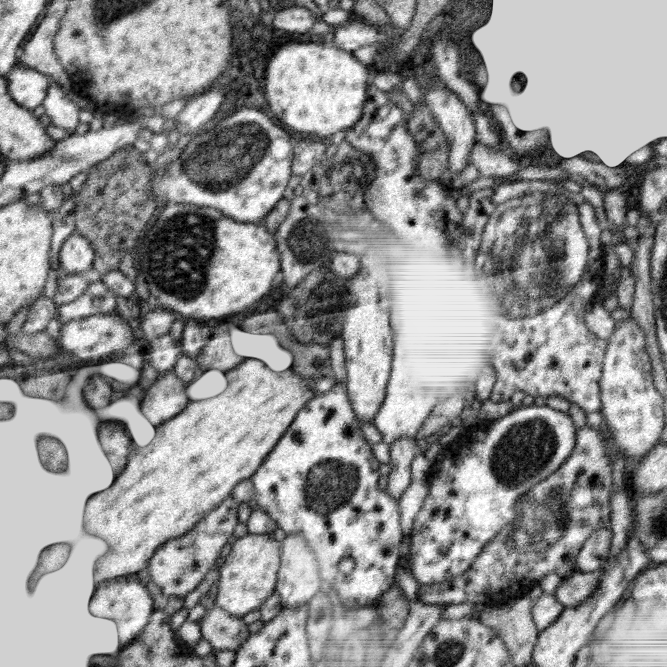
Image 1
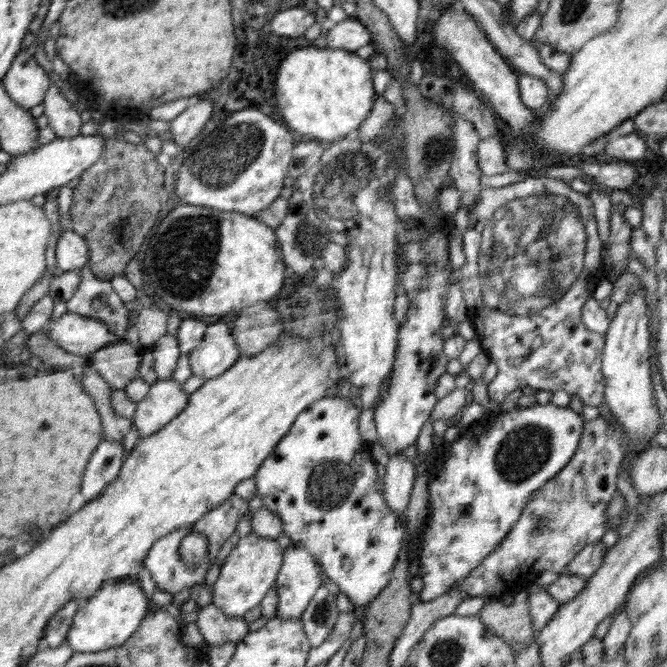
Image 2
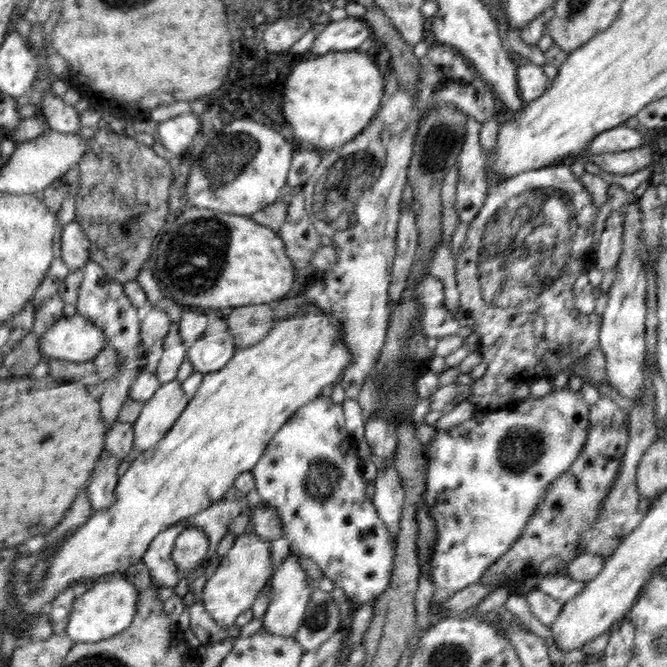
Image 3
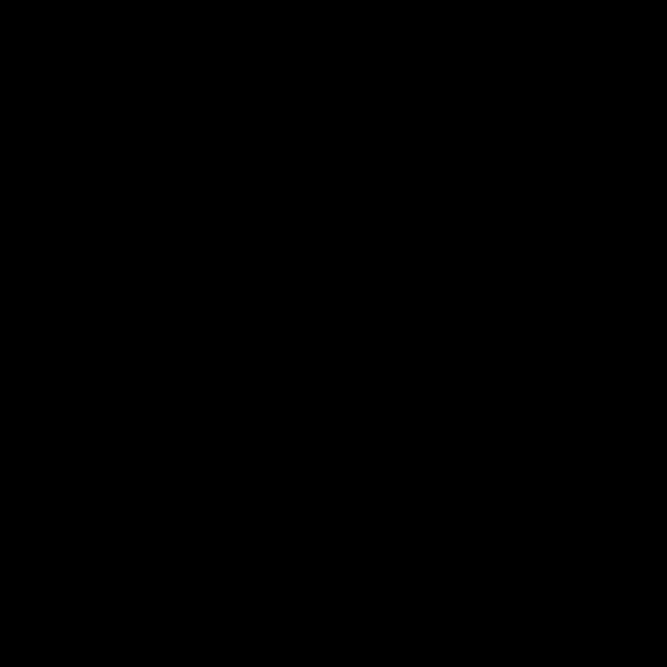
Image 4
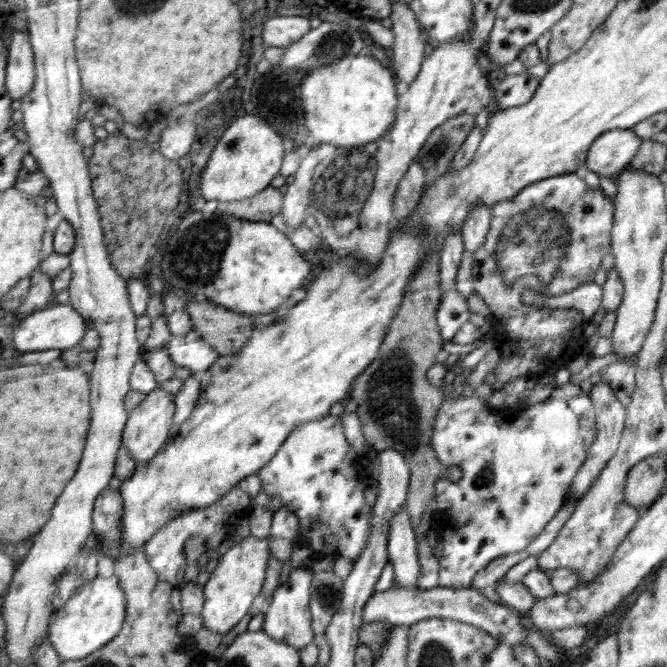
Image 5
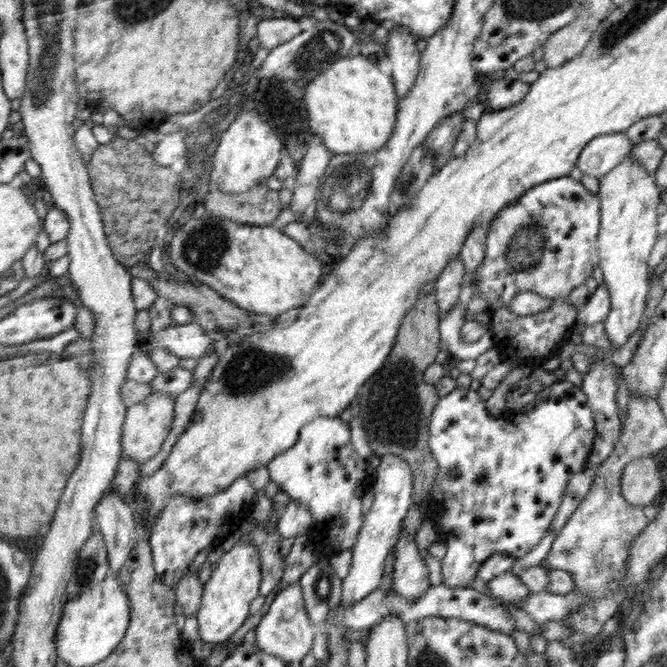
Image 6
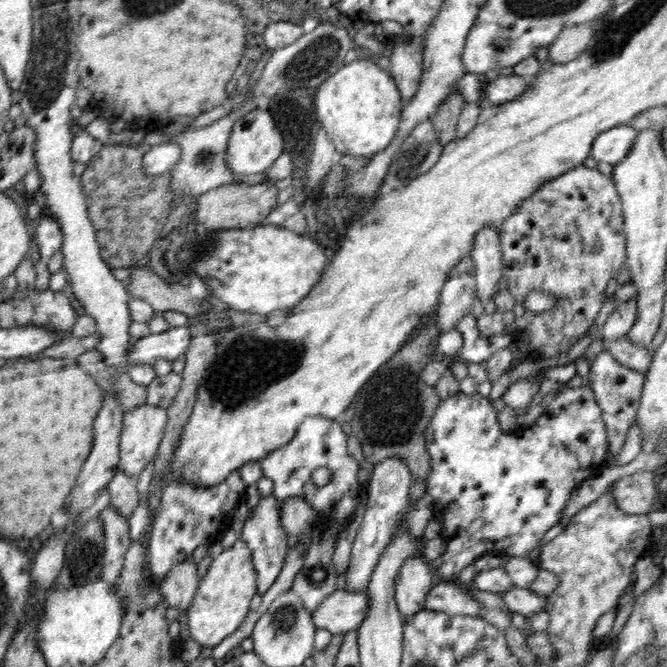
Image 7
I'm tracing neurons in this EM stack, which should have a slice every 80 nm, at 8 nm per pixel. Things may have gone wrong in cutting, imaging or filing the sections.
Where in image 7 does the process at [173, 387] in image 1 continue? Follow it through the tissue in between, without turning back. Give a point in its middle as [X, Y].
[143, 431]

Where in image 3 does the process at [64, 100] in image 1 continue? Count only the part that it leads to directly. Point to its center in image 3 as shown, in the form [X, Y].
[63, 118]

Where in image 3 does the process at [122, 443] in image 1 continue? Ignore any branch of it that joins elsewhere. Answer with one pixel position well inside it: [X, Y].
[104, 480]

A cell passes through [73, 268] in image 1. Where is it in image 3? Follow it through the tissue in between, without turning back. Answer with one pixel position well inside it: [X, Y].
[76, 248]

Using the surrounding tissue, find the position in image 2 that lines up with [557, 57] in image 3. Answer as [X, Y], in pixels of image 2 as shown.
[553, 62]

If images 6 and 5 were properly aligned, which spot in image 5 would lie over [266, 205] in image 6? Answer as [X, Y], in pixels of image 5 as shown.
[264, 203]

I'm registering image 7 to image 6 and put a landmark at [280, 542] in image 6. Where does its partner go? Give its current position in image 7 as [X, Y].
[276, 541]

